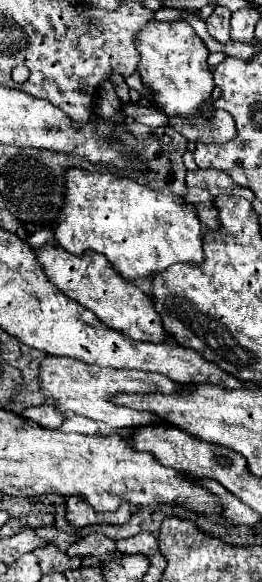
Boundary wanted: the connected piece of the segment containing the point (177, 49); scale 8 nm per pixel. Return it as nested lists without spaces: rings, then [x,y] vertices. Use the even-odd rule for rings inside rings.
[[[148,21],[144,29],[140,29],[134,37],[134,45],[140,53],[138,73],[154,93],[154,101],[162,107],[162,111],[170,115],[194,115],[202,113],[204,119],[210,119],[212,105],[204,105],[212,97],[214,79],[212,71],[206,63],[208,49],[204,41],[196,35],[196,31],[186,21]]]

